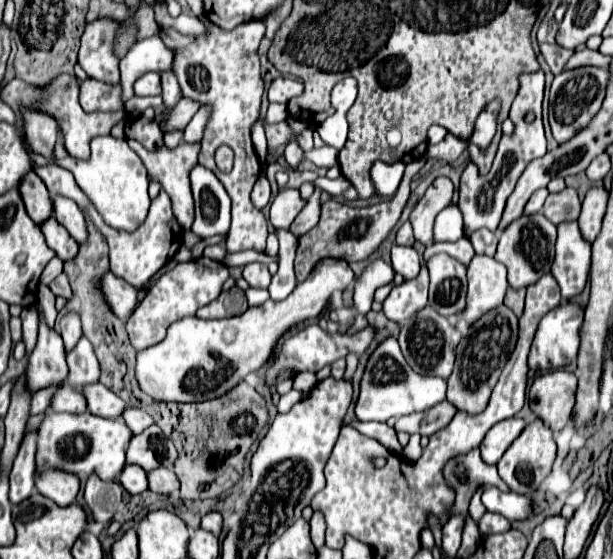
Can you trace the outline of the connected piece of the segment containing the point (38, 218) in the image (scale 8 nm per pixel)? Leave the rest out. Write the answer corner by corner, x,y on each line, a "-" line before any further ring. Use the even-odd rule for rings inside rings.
30,171
22,177
18,191
20,191
20,197
26,205
26,213
30,215
30,219
34,223
40,225
52,215
52,203
50,203
48,189
34,171

